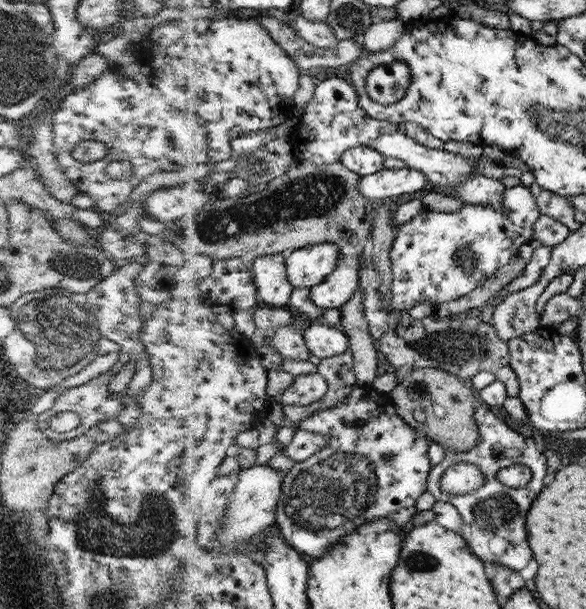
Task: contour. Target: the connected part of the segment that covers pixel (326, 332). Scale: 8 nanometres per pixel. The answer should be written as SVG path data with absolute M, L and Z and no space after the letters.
M309 325L305 327L305 336L312 353L321 359L344 354L350 350L348 335L334 326Z

